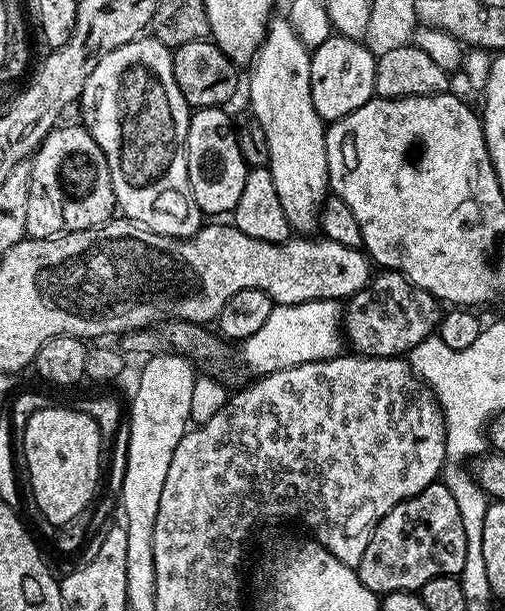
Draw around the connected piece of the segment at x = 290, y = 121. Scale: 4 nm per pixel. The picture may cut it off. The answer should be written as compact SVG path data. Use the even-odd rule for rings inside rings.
M271 18L264 41L258 46L258 54L249 68L248 107L267 137L268 166L272 182L276 184L276 193L280 193L280 205L284 205L284 217L288 217L295 232L314 233L319 230L322 204L330 191L327 124L320 113L316 113L316 105L312 105L311 48L296 37L296 29L292 29L289 18L278 18Z

